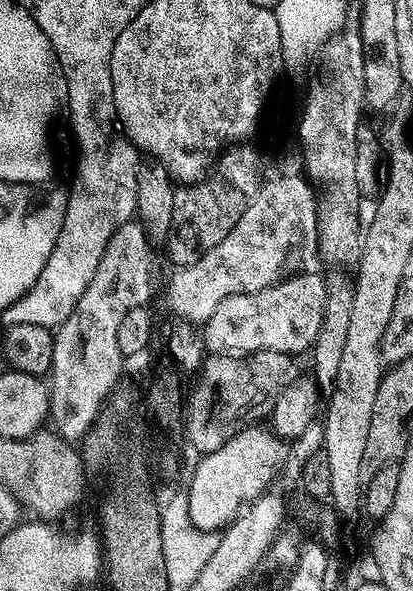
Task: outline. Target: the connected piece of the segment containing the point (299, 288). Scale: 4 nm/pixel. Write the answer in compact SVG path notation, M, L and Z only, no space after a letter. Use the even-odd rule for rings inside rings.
M293 275L281 279L273 287L259 292L243 293L237 296L226 296L219 301L215 313L203 325L205 331L206 352L215 355L253 355L259 350L277 350L279 353L293 355L297 351L308 352L312 348L323 325L327 288L317 275Z

